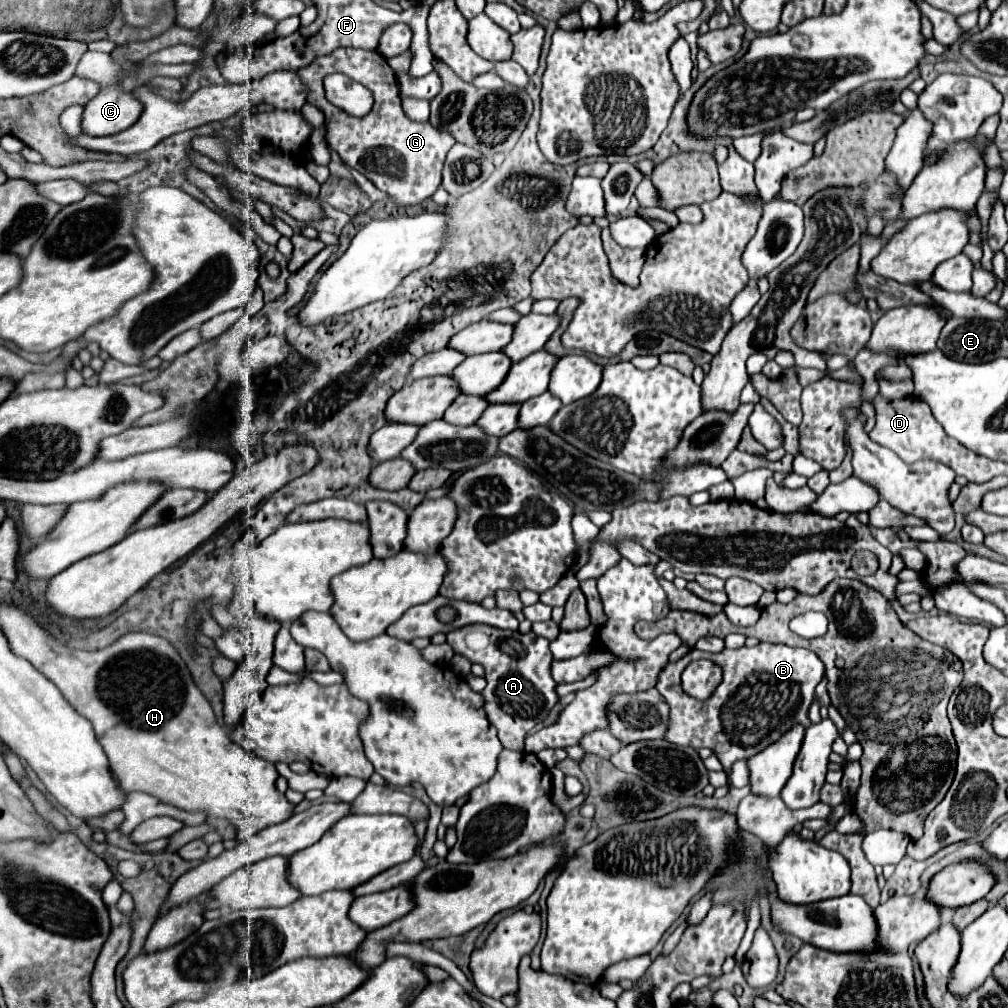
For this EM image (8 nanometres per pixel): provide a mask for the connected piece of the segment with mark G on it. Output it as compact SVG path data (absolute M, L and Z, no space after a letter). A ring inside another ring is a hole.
M341 47L302 68L300 76L310 88L308 102L324 110L326 126L328 126L328 144L334 152L338 152L344 164L362 172L370 182L374 182L378 190L386 192L398 206L416 206L432 198L432 194L438 190L442 182L446 154L456 144L454 136L442 134L438 128L430 126L430 122L414 122L404 114L398 86L396 86L396 72L392 74L382 54L370 50ZM334 72L346 74L352 80L364 84L368 90L372 90L374 108L368 116L364 118L350 116L342 108L336 108L326 100L322 82L328 74Z

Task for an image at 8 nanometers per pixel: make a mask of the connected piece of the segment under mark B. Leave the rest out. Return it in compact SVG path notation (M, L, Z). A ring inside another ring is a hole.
M758 642L756 646L742 646L742 648L734 648L734 650L724 648L722 652L716 652L716 654L692 648L680 660L668 662L658 674L656 690L666 698L668 706L670 706L670 726L664 734L664 740L668 740L676 746L690 746L694 750L710 748L722 762L724 772L730 774L730 766L736 760L744 760L744 758L750 758L750 756L762 752L766 746L770 746L782 734L786 734L794 724L806 724L806 726L810 724L808 708L814 700L814 690L816 690L816 684L822 680L822 676L824 676L824 664L814 652L804 650L804 648L792 648L786 644ZM700 659L716 660L724 670L722 684L704 702L698 702L698 700L690 698L688 694L684 694L682 686L680 686L680 674L684 672L684 668L693 660Z

